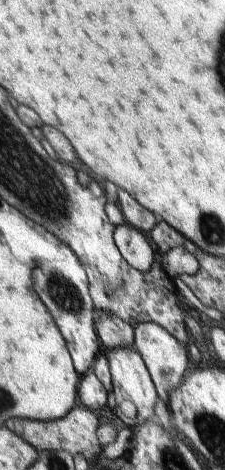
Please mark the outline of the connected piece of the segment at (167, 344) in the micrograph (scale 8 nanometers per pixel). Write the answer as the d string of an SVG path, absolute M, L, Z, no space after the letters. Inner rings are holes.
M143 323L134 328L134 348L138 351L149 368L158 394L166 397L167 393L177 390L181 384L185 370L189 368L187 349L167 330L157 323Z

